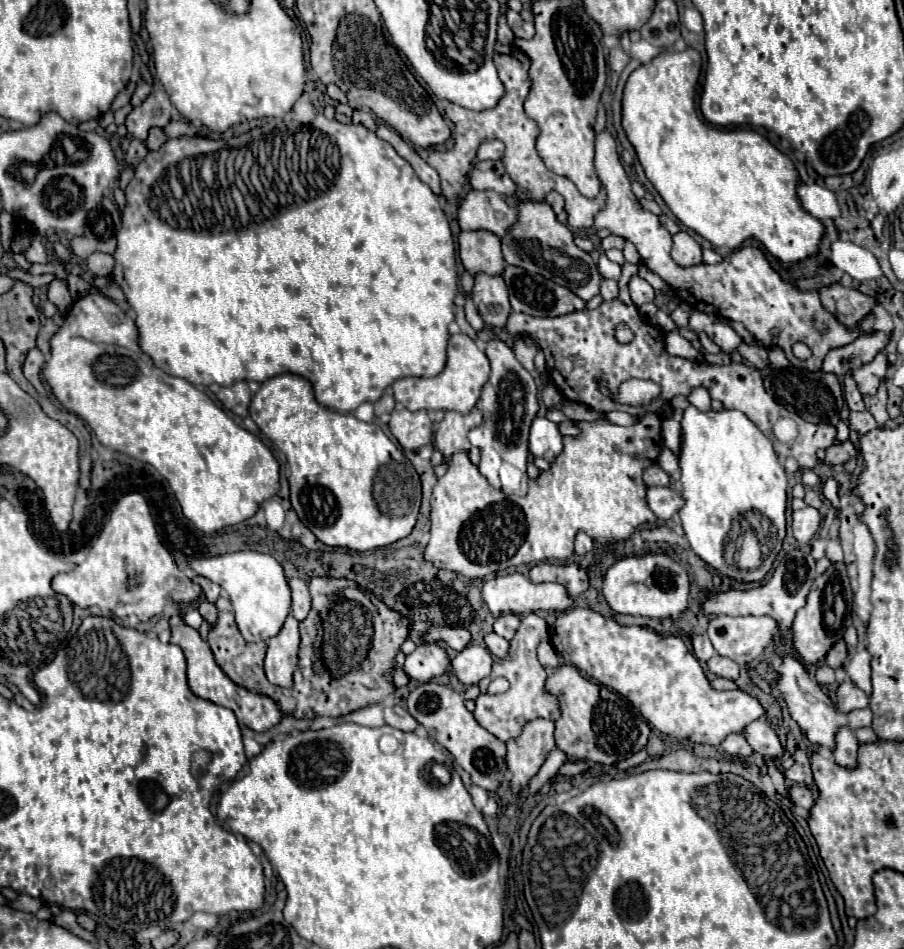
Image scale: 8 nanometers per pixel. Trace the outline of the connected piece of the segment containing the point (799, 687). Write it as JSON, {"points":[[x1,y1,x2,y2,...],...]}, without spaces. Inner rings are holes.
{"points":[[786,655,778,667,778,673,780,673,780,679,778,679,778,689,790,709,790,716,798,725,800,729,806,733,806,737,810,739,810,743,816,743,816,745,824,745,832,751,832,747,836,747,836,731,840,727,848,727,850,731,856,731,860,727,870,727,872,725,872,711,866,707,866,709,856,709,856,711,850,711,850,713,842,713,834,707,832,699,820,689,820,685,816,681,810,679,810,675,806,673,804,665,792,657,792,655]]}

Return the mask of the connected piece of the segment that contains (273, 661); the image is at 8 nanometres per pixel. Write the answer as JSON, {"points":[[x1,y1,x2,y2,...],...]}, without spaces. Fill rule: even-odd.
{"points":[[288,615,282,631,268,639,268,653,266,653,266,677,272,685,278,687,292,687,292,673,298,665,298,621,294,615]]}

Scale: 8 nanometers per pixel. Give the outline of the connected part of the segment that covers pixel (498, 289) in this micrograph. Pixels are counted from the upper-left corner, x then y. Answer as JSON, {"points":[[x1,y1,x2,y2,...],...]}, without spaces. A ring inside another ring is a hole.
{"points":[[476,275,474,285,474,305,482,317,482,321,490,327,506,327,506,319,510,315,508,289,502,277]]}

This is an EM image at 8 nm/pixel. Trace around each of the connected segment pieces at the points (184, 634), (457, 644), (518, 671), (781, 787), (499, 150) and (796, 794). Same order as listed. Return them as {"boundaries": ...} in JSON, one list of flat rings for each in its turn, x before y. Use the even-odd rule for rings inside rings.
{"boundaries":[[[178,625,172,629,172,643,176,643,178,647,182,647,184,655,186,655,186,663,188,663,188,669,186,669,186,675,188,675,188,685,192,689,194,695,202,697,202,699,208,699,216,705,222,705,222,707,228,707,236,713,238,721,254,731,268,731,272,729,274,725,278,725,284,717,284,713,280,711,278,703,274,699,270,699,268,695,258,695,246,687,240,687,236,685,220,667,218,663,214,661,214,655,208,647,208,643,200,637,200,633,188,625]],[[432,625,432,631,424,635,426,641,446,641,454,651,462,651,470,641,472,635,466,629,454,629,454,627,440,627]],[[530,613,530,615,522,615,520,617,520,629,516,631,514,639,510,641,510,653,508,657,500,659,494,663,492,667,492,673,480,681,480,691,482,695,476,699,476,709,474,709,474,717,476,721,486,729,490,731,494,737,498,737,500,741,508,741,508,739,514,739,520,735,522,727,532,721,532,719,538,719,538,717,544,717,544,719,550,719,550,721,556,721,560,717,560,707,558,707,558,701,548,695,544,691,544,681,546,681,546,671,544,667,538,663,536,659,536,647,538,643,548,637,548,623,538,617,536,613],[496,677,504,677,508,679,510,683,510,689,502,695,488,695,488,685,492,679]],[[768,757,766,759,766,765,768,765,768,775,770,775,770,779,772,779,772,783,774,783,774,787,776,787,776,791,782,795,782,797,788,797,788,789,786,789,786,779,784,779,784,775,776,769,776,765,774,765,774,761]],[[486,141,478,149,478,159,502,159,504,143,502,141]],[[792,787,790,789,790,799,796,807,809,810,814,805,814,795,810,789,802,789,802,787]]]}

